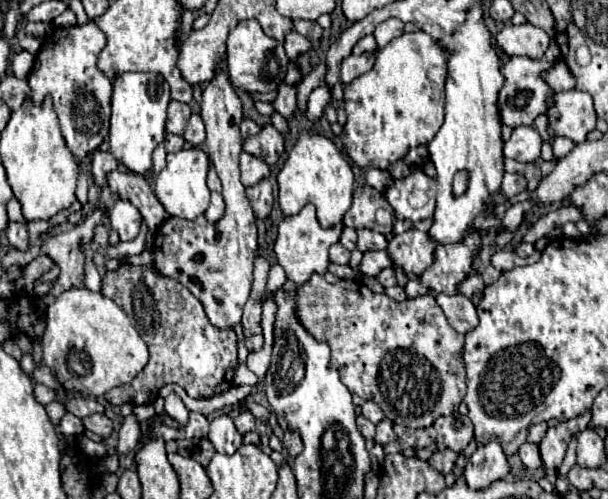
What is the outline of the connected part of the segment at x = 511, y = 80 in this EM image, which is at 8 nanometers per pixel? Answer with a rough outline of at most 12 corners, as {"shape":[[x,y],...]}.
{"shape":[[553,42],[539,60],[501,66],[501,122],[531,126],[555,92],[541,78],[561,60]]}

